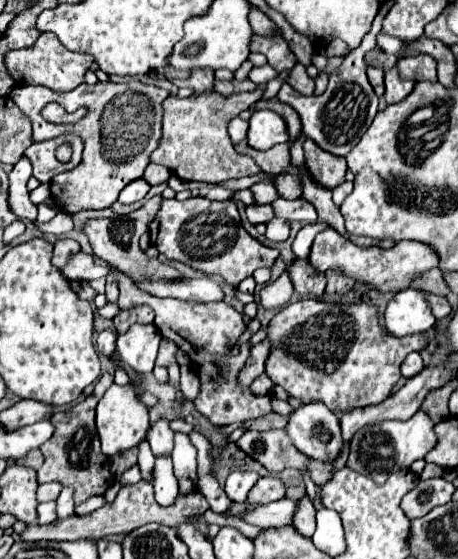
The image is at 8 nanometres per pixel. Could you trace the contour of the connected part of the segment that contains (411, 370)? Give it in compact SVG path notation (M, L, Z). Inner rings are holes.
M410 353L410 355L404 359L404 363L400 365L400 373L402 373L402 377L406 377L406 379L418 375L422 369L424 369L424 365L422 365L420 353Z

